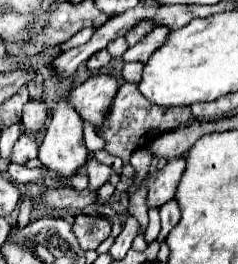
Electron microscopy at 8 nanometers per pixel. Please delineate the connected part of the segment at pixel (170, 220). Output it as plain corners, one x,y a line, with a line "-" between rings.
170,201
166,205
162,205
160,209
160,217
162,217
162,231
158,235
158,243
164,243
170,229
180,221
180,209
178,209
178,203
176,201

